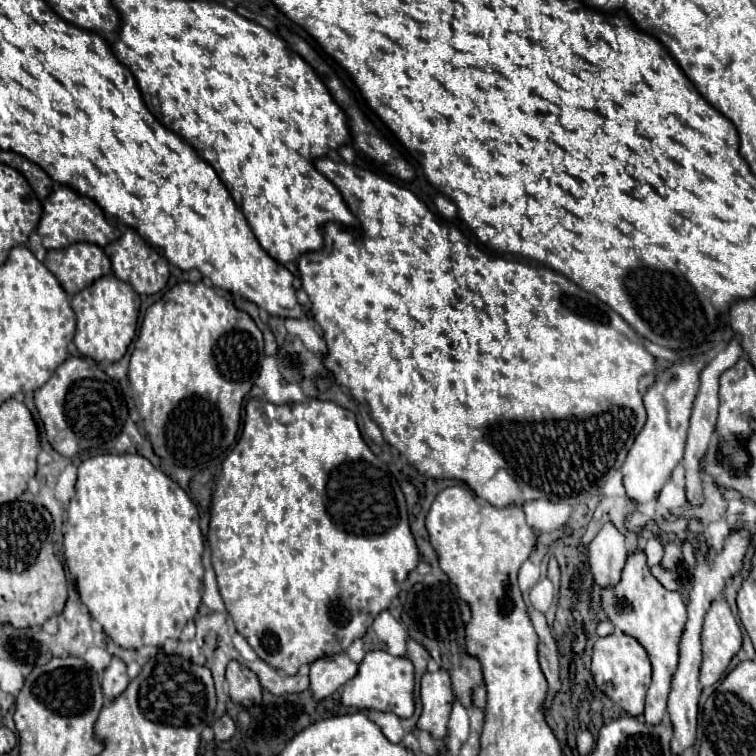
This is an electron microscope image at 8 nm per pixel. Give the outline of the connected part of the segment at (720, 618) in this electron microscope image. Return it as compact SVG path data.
M720 595L712 601L712 607L706 613L702 629L702 667L700 683L704 687L714 685L722 679L732 657L742 647L742 631L736 623L736 617L730 611L728 601Z

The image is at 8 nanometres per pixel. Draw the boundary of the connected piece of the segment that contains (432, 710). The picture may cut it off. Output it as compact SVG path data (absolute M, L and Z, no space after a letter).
M446 669L422 675L422 715L418 729L428 731L434 739L442 739L448 733L448 717L452 709L452 683Z

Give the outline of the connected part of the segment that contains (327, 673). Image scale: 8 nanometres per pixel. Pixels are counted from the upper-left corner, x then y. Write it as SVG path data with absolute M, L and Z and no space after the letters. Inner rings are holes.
M346 653L318 659L310 665L310 689L316 699L330 697L346 681L358 673L358 663L354 663Z

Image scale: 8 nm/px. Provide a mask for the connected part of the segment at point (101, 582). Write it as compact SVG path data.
M138 453L98 455L78 465L76 495L68 507L64 533L64 559L82 603L118 647L162 647L166 639L180 639L182 629L194 621L202 603L202 553L204 539L196 505L178 483L156 469L146 457Z

